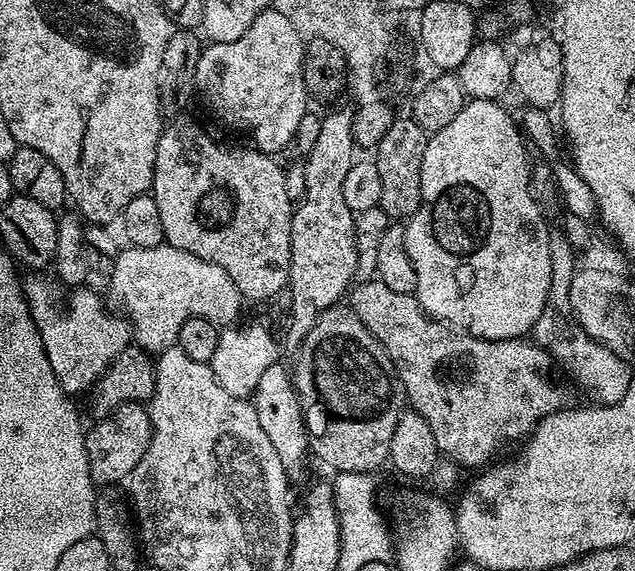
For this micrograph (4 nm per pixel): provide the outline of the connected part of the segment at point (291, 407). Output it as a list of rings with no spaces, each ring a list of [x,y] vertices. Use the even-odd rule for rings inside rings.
[[[281,363],[268,367],[260,376],[258,386],[251,396],[251,404],[255,415],[259,415],[259,423],[271,439],[275,451],[279,451],[279,459],[283,459],[285,474],[290,482],[297,483],[305,477],[305,468],[311,462],[311,450],[309,448],[309,434],[305,431],[305,418],[301,411],[301,398],[297,395],[297,387],[294,378],[284,369]]]

